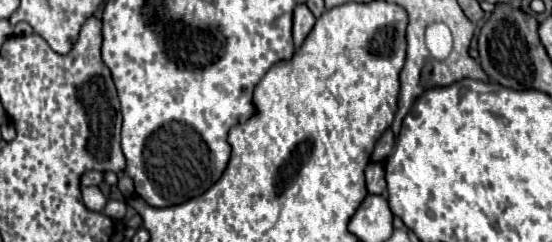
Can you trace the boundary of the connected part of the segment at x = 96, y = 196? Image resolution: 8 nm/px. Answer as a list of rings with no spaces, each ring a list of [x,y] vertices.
[[[83,187],[81,193],[83,193],[83,203],[85,203],[87,209],[91,209],[91,211],[103,211],[107,199],[101,193],[99,187]]]

